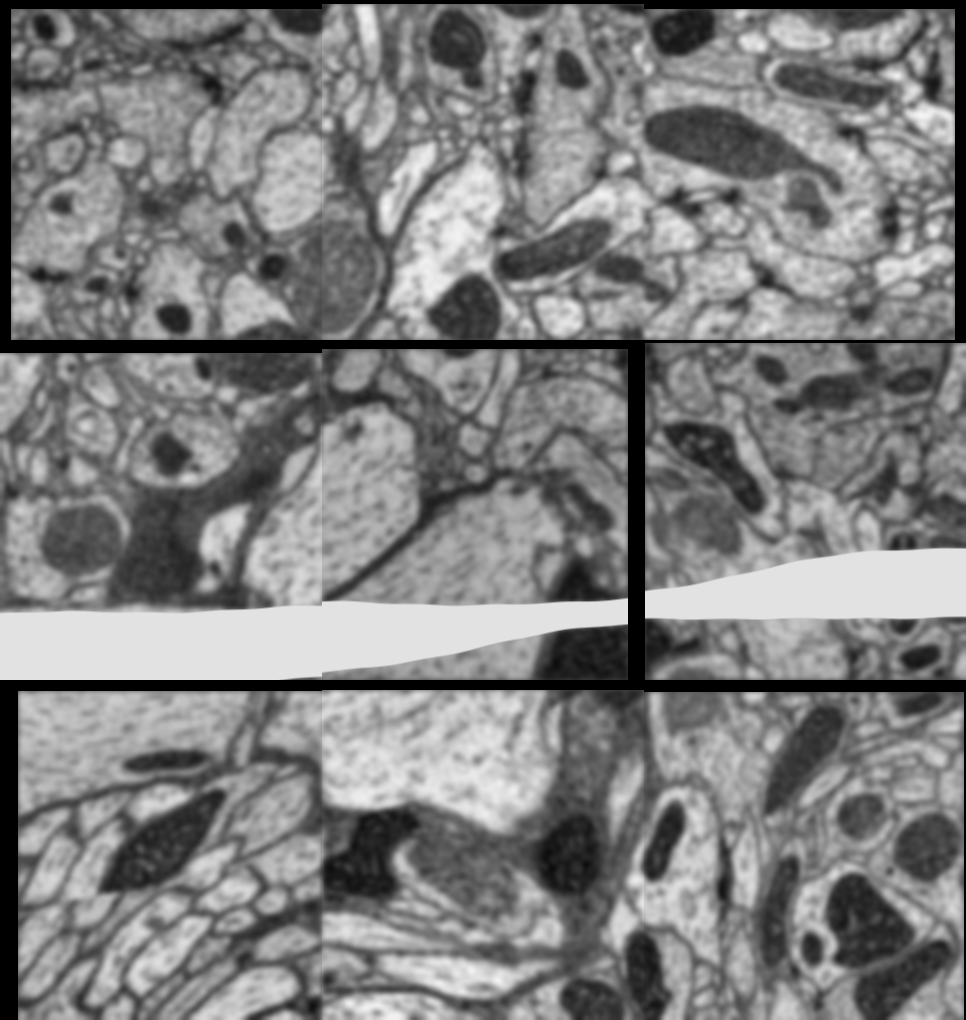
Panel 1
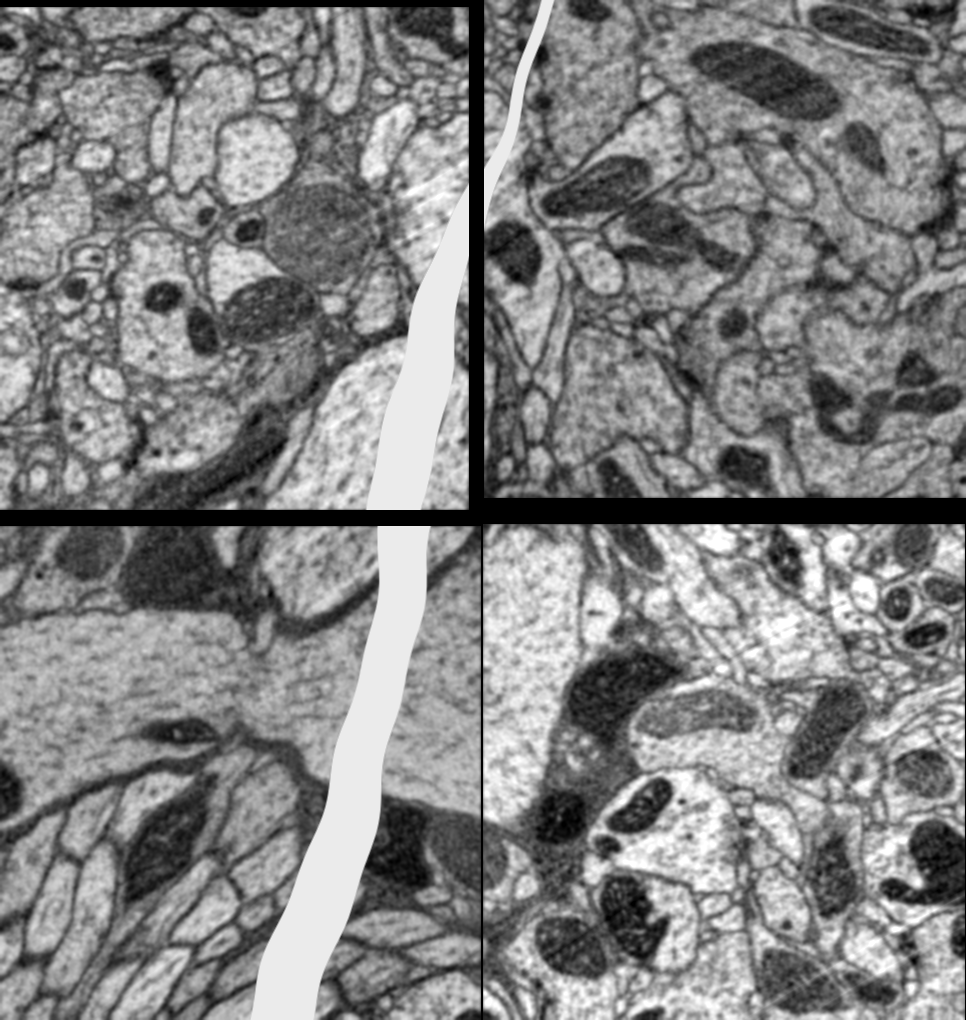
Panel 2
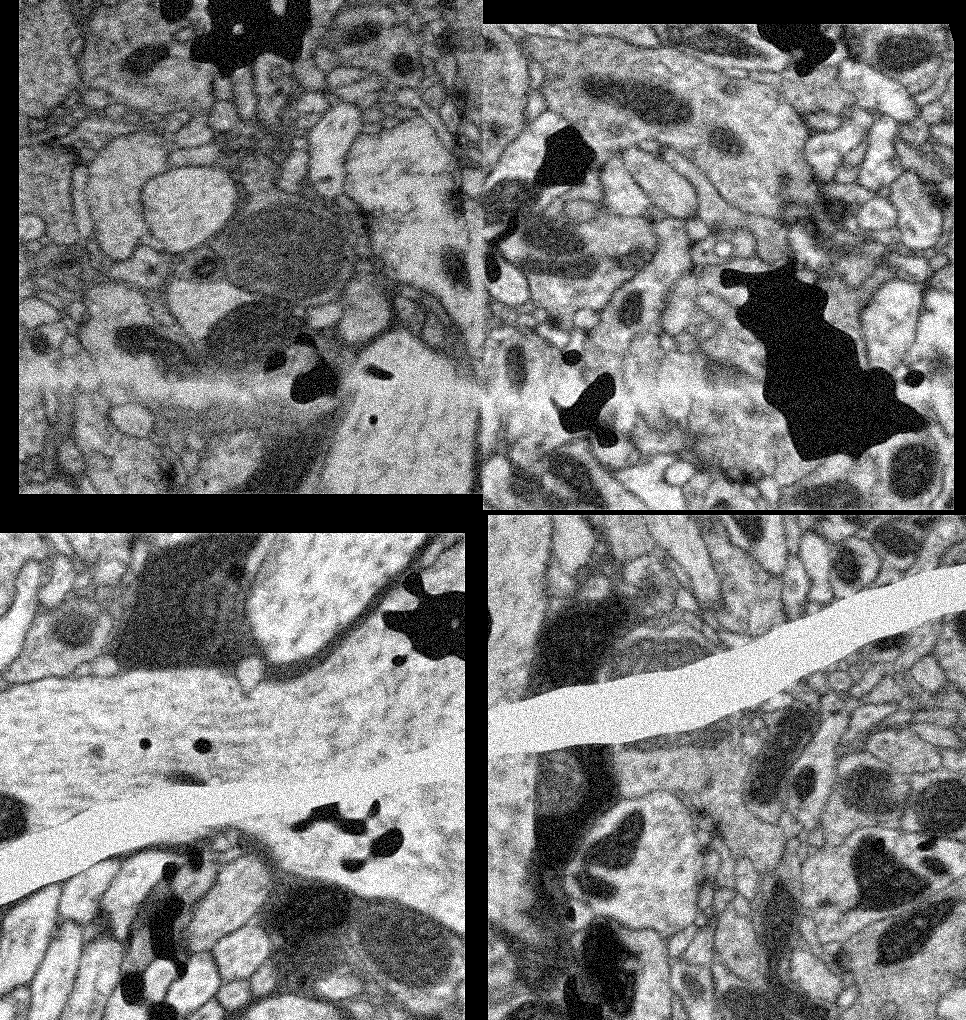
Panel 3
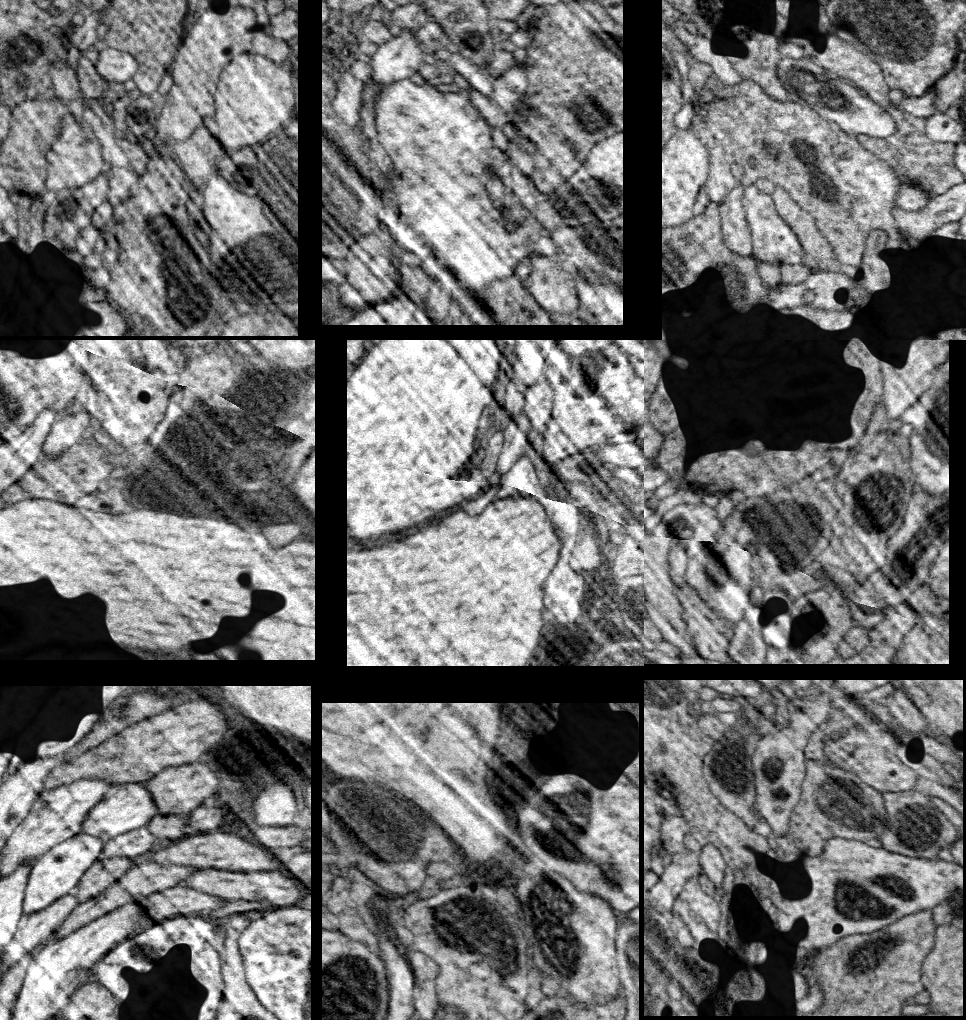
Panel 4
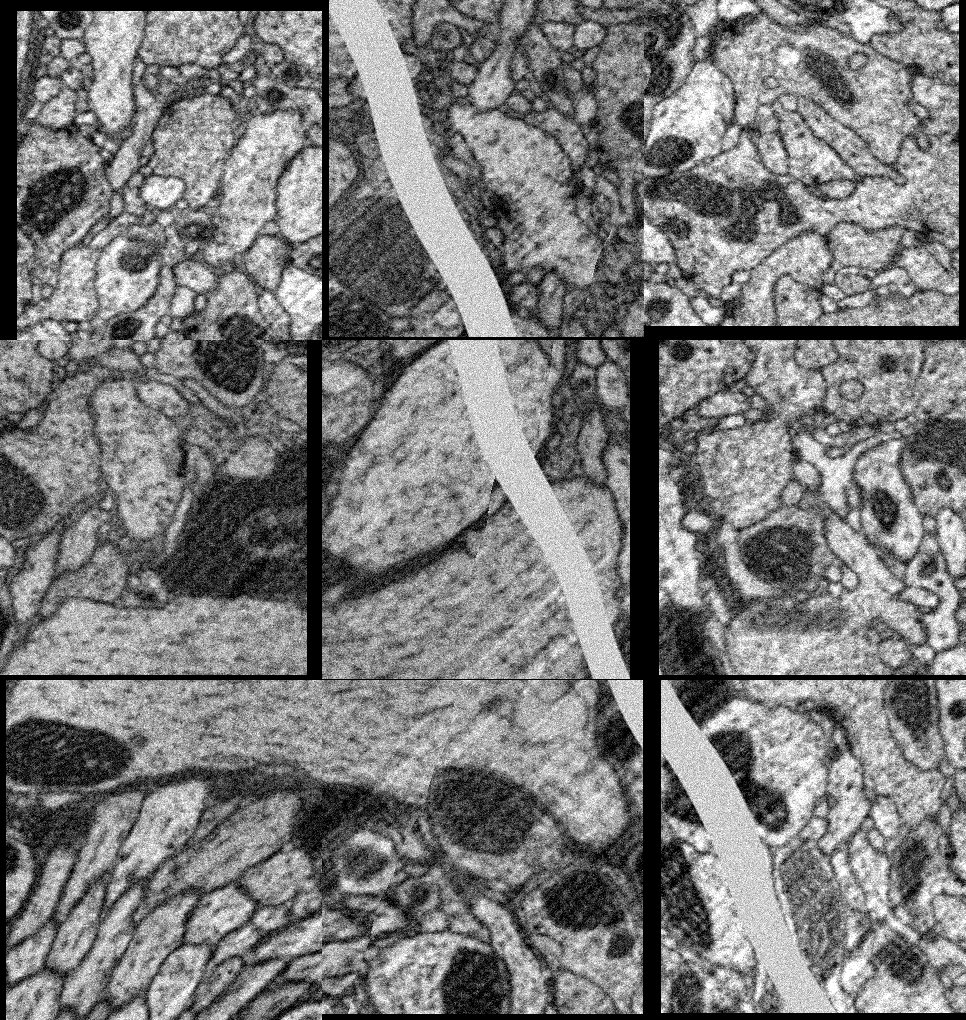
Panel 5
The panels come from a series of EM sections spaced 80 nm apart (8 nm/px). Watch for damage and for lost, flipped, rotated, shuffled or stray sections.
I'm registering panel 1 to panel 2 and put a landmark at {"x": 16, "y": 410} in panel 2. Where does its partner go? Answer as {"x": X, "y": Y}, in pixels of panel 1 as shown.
{"x": 18, "y": 408}

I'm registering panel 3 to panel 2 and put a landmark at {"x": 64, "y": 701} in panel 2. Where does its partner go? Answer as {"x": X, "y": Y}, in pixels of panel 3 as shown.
{"x": 59, "y": 747}

